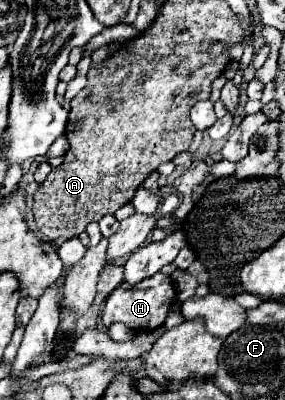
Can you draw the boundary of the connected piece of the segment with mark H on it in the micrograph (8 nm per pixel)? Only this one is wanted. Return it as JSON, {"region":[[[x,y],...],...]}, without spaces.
{"region":[[[155,273],[155,277],[143,279],[137,287],[125,287],[125,283],[115,287],[105,301],[101,319],[103,319],[105,327],[111,327],[113,323],[123,323],[137,333],[139,331],[153,331],[163,325],[173,301],[175,301],[175,287],[173,287],[169,275]]]}

